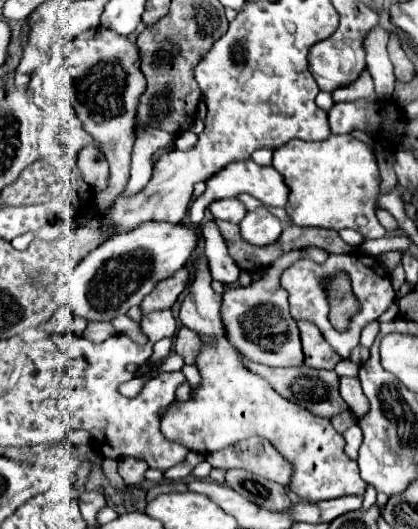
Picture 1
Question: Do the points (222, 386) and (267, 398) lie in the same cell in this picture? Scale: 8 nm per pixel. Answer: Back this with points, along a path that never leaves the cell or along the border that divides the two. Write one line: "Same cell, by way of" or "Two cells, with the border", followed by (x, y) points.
Same cell, by way of (245, 388)

